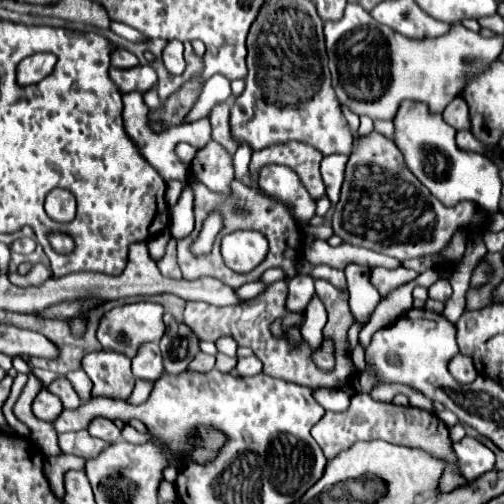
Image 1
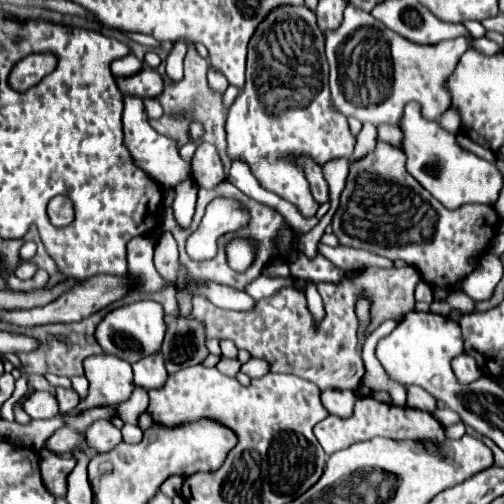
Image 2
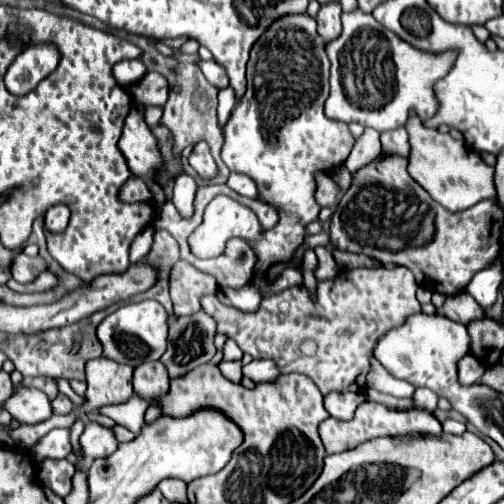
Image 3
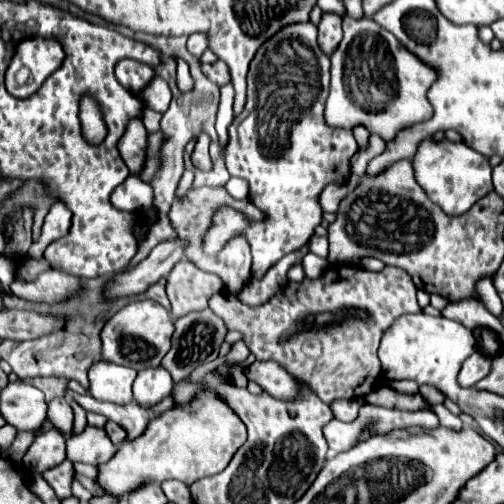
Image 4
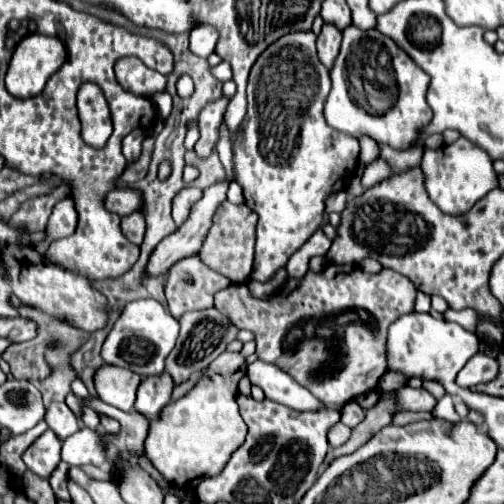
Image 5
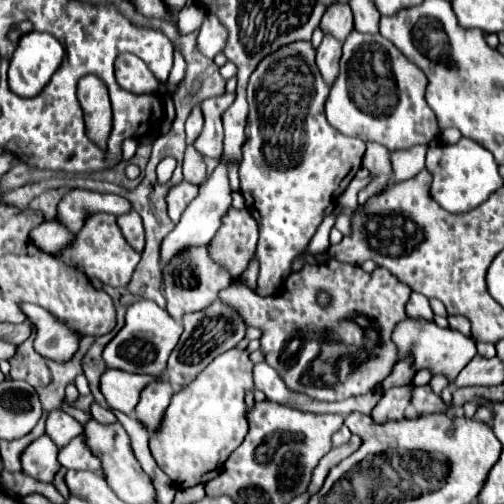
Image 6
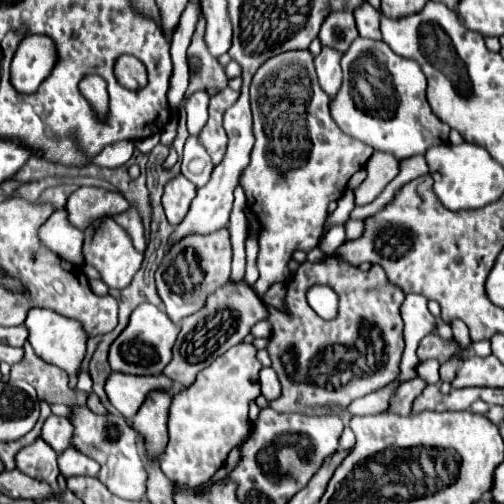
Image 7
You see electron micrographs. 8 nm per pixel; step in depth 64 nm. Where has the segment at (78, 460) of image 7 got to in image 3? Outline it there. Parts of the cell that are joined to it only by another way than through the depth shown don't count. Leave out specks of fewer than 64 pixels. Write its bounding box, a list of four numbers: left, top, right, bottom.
[80,422,118,460]

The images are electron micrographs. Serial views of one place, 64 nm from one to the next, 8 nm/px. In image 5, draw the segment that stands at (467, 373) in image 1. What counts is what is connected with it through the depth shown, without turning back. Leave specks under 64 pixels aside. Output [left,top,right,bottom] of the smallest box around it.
[456,354,498,388]

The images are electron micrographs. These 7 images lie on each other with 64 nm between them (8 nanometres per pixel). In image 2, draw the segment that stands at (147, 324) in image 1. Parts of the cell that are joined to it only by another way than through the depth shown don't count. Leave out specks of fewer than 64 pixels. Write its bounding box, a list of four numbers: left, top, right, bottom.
[96,300,166,364]

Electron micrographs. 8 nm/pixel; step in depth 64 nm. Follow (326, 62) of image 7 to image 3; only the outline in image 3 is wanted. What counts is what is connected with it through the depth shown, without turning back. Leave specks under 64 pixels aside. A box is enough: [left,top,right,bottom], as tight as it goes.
[318,4,342,44]

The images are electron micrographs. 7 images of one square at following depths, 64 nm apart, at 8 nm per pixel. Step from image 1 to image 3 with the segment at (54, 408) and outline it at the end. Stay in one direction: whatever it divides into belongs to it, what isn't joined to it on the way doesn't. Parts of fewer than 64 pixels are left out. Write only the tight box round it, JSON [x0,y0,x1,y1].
[4,386,52,424]

